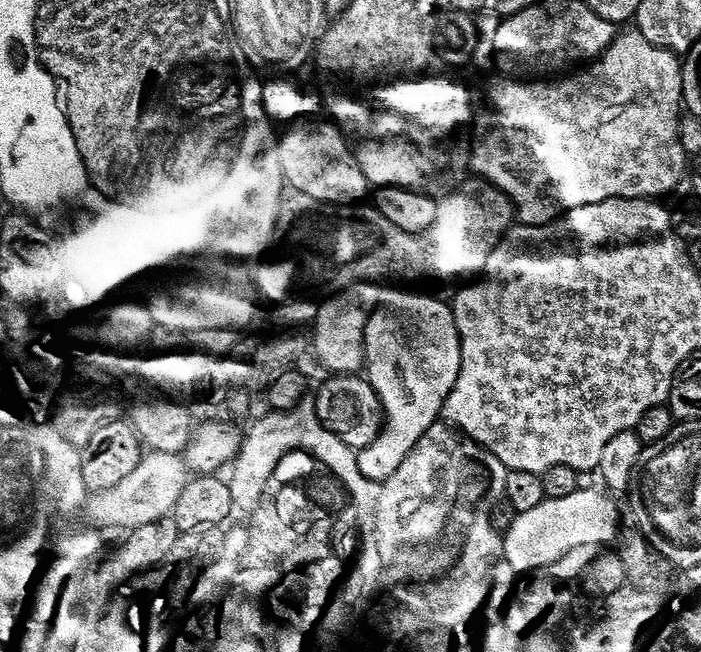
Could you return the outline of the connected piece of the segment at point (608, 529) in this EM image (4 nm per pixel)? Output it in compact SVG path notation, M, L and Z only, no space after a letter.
M611 495L608 496L549 496L543 497L540 504L530 510L515 513L514 520L503 533L503 544L506 558L510 560L518 574L533 573L543 569L544 566L553 564L554 561L563 560L570 552L595 548L600 544L608 544L617 539L620 532L618 526L618 508Z

